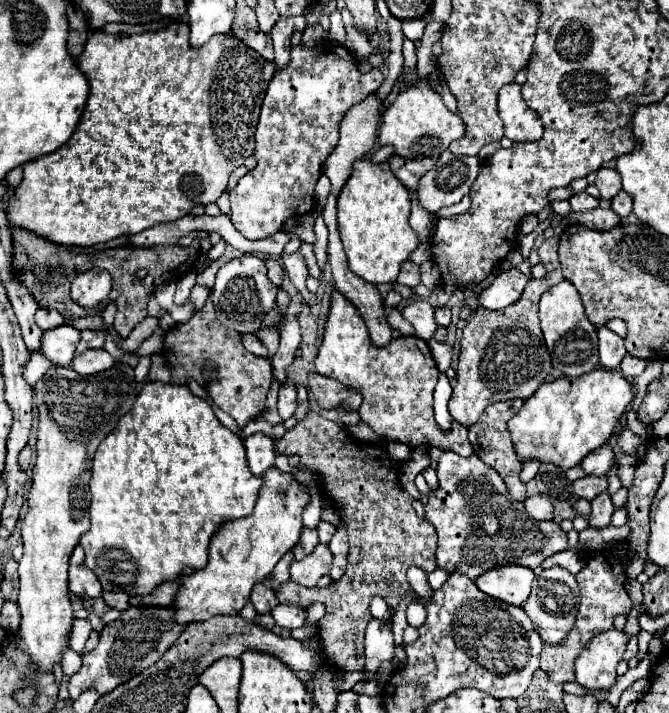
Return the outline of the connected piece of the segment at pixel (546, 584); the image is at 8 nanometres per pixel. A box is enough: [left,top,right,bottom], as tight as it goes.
[522,566,580,644]

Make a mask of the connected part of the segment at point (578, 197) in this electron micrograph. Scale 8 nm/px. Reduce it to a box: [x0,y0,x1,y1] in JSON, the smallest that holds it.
[570,192,598,212]

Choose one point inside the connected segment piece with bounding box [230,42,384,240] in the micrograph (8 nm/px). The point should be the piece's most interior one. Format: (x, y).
(298, 128)

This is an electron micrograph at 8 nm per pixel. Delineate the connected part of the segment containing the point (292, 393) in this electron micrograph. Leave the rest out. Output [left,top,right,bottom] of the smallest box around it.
[278,380,298,420]

